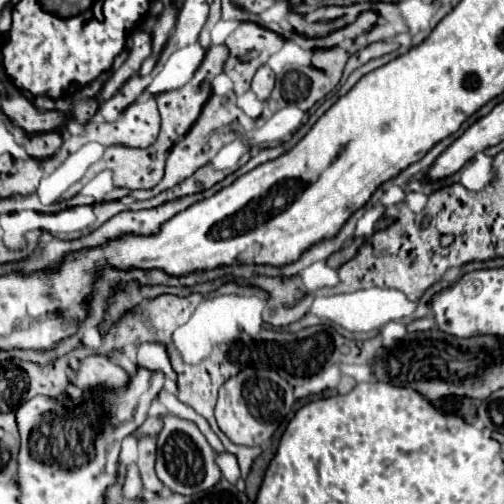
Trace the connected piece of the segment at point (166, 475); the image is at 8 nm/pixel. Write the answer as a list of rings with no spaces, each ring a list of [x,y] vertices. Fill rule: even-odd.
[[[163,416],[163,430],[157,440],[157,476],[159,480],[177,494],[197,494],[213,488],[221,470],[215,464],[215,452],[209,446],[207,438],[201,434],[195,422],[183,420],[179,416]]]

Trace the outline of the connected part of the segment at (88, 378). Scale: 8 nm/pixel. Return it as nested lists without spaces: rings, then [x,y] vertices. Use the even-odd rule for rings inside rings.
[[[91,354],[79,362],[79,370],[75,370],[75,386],[81,390],[89,388],[119,388],[129,382],[129,376],[123,368],[113,364],[107,356]]]

